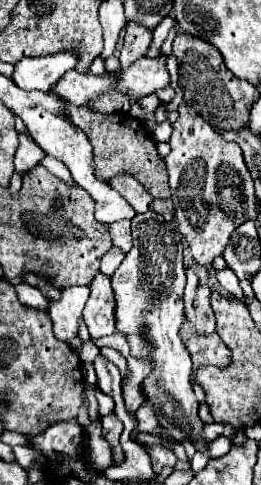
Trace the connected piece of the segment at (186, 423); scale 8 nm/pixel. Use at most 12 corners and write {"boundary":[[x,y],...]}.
{"boundary":[[150,211],[112,275],[118,331],[156,369],[142,383],[166,435],[206,451],[180,339],[180,233]]}

